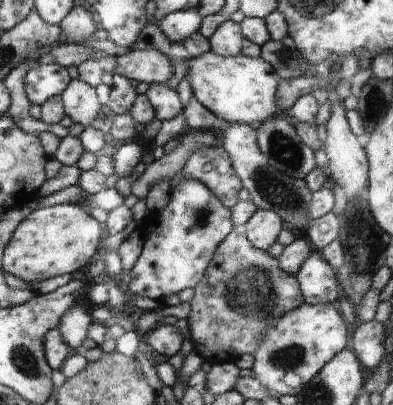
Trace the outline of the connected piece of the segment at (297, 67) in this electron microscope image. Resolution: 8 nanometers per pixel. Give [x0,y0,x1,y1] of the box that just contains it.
[261,39,312,80]

